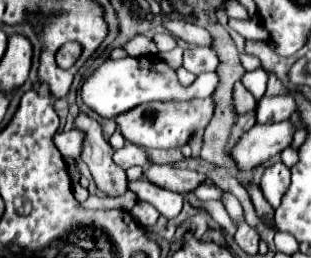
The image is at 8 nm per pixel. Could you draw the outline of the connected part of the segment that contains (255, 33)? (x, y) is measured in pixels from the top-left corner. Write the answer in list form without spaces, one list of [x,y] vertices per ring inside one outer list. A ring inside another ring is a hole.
[[[257,17],[246,20],[231,18],[228,25],[247,40],[265,41],[269,38],[268,32]]]

